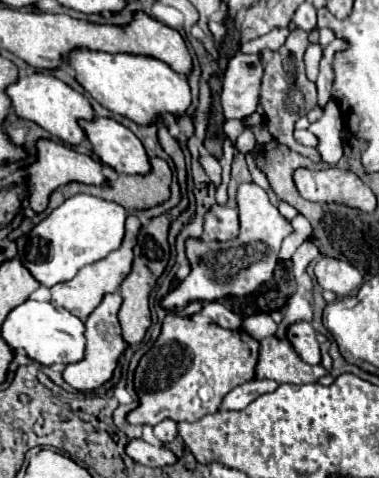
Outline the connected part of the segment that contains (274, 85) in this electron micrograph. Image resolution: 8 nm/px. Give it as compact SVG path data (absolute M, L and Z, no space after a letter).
M297 28L289 34L287 42L277 52L273 52L271 60L265 62L265 74L263 74L263 84L261 84L261 104L265 108L265 126L277 142L311 158L313 162L321 162L321 156L315 148L305 148L305 146L297 144L293 138L293 126L295 126L297 118L305 116L309 110L313 110L317 106L315 82L307 80L305 68L303 68L303 52L305 52L307 44L309 44L307 32Z

